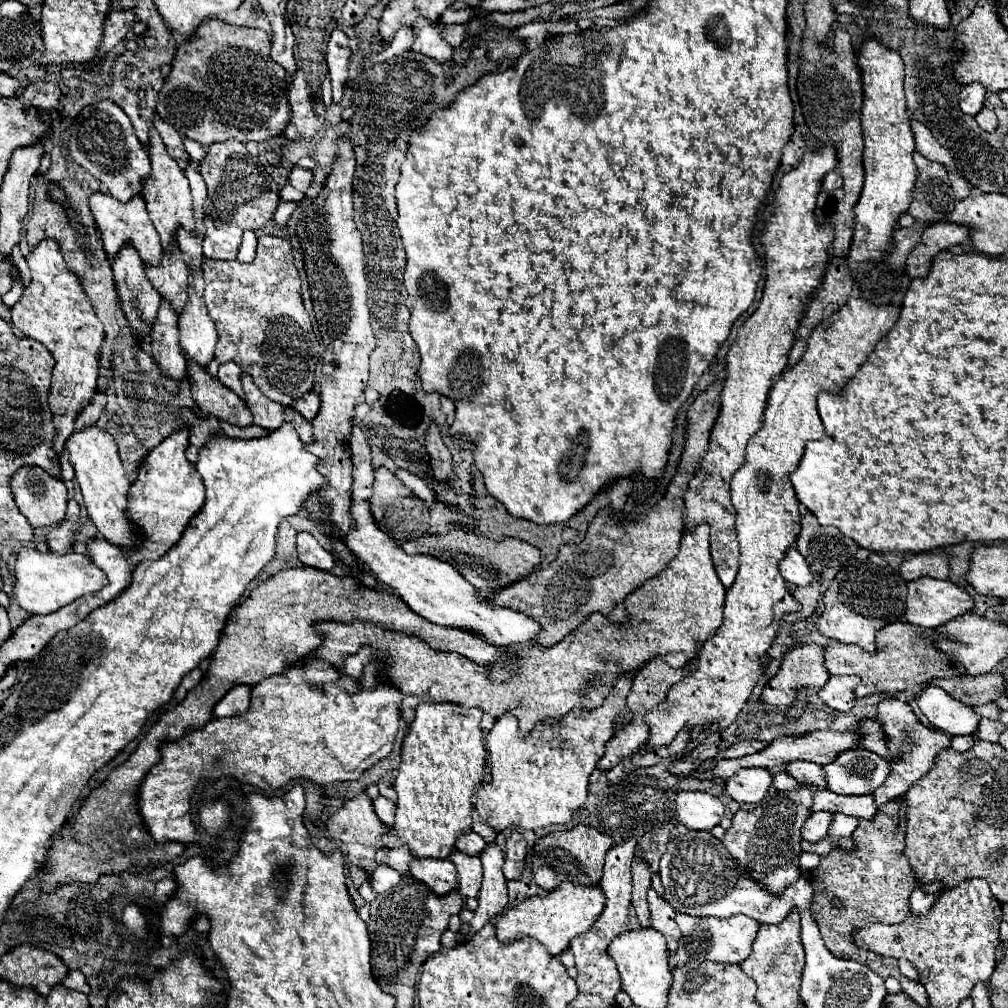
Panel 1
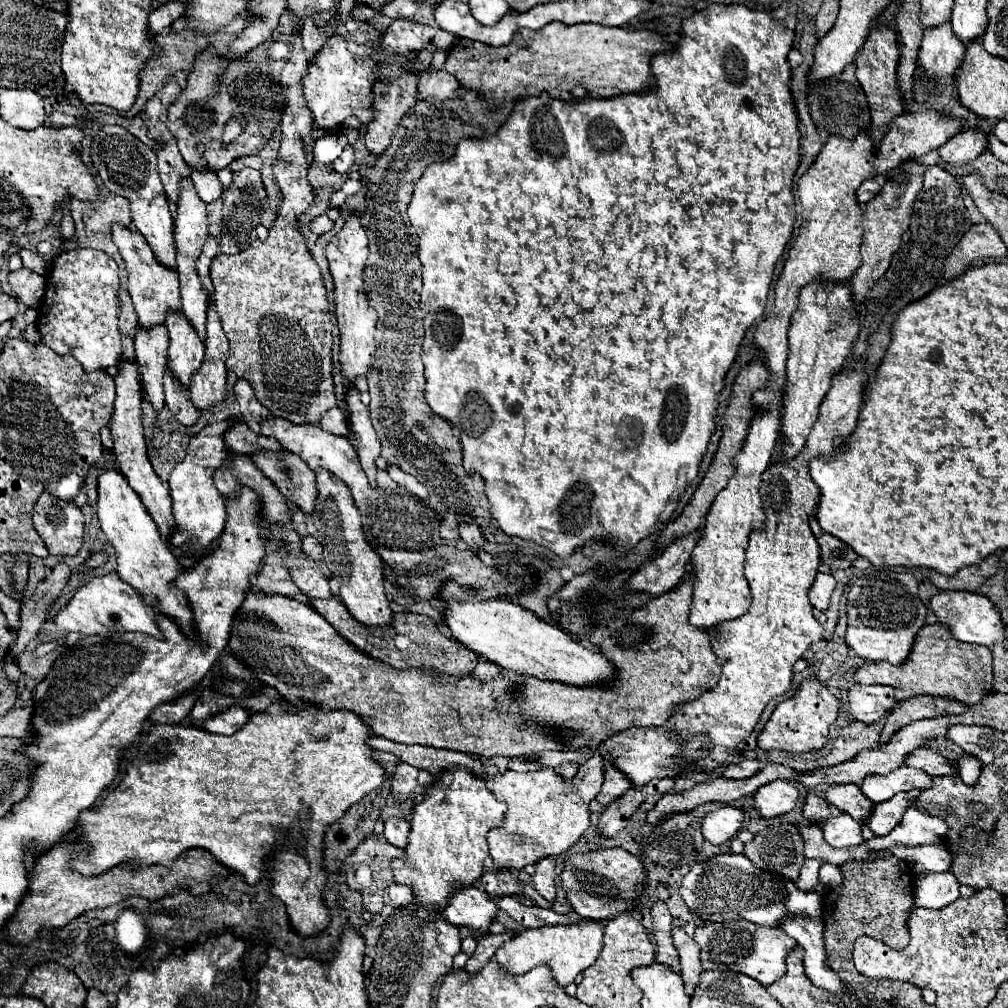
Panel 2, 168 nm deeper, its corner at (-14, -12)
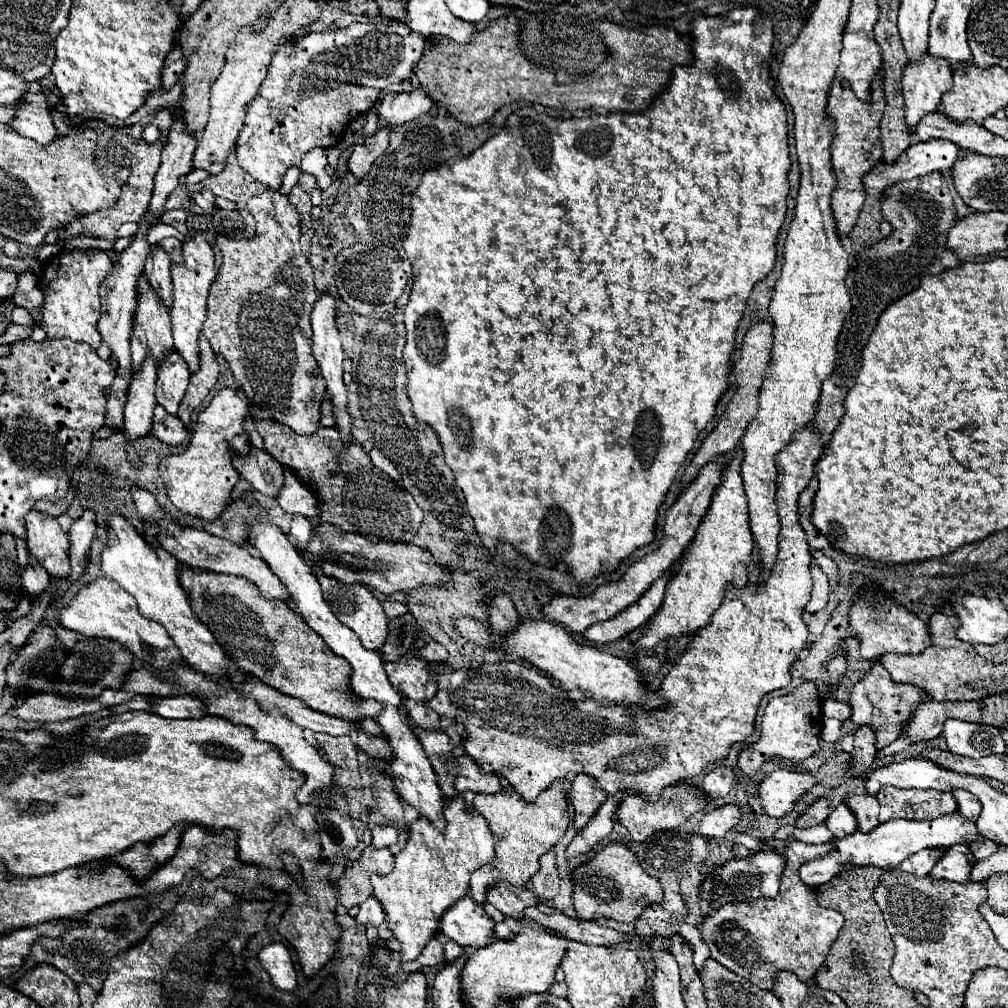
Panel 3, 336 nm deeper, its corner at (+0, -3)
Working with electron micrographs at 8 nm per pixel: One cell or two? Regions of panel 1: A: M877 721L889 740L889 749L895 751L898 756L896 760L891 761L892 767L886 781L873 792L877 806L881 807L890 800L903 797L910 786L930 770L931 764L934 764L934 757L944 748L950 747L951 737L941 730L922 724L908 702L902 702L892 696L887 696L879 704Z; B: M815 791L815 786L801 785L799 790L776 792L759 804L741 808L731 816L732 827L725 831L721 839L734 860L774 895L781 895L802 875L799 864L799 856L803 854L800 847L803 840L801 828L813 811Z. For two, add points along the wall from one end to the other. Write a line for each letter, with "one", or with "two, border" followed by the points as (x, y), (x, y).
A: one
B: one

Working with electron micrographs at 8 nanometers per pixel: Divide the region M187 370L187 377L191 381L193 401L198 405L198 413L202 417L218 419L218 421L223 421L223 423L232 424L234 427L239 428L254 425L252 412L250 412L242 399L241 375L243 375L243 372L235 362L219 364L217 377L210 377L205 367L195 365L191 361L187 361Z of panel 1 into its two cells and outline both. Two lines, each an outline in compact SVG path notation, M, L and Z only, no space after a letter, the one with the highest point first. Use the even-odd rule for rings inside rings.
M187 361L187 370L193 401L198 405L198 413L202 417L218 419L239 428L254 425L252 412L242 397L226 388L217 377L210 377L203 366Z
M235 362L219 364L219 369L217 370L218 380L220 380L226 388L232 390L238 397L242 397L243 395L241 375L243 375L242 369L240 369Z

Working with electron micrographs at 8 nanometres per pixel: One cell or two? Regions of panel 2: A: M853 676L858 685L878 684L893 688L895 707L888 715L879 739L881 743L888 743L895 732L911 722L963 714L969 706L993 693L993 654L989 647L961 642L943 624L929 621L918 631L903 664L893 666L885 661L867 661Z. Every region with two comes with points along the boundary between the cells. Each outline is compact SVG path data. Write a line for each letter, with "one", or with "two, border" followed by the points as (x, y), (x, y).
A: two, border (896, 702), (913, 695), (934, 694), (945, 695), (968, 706)

